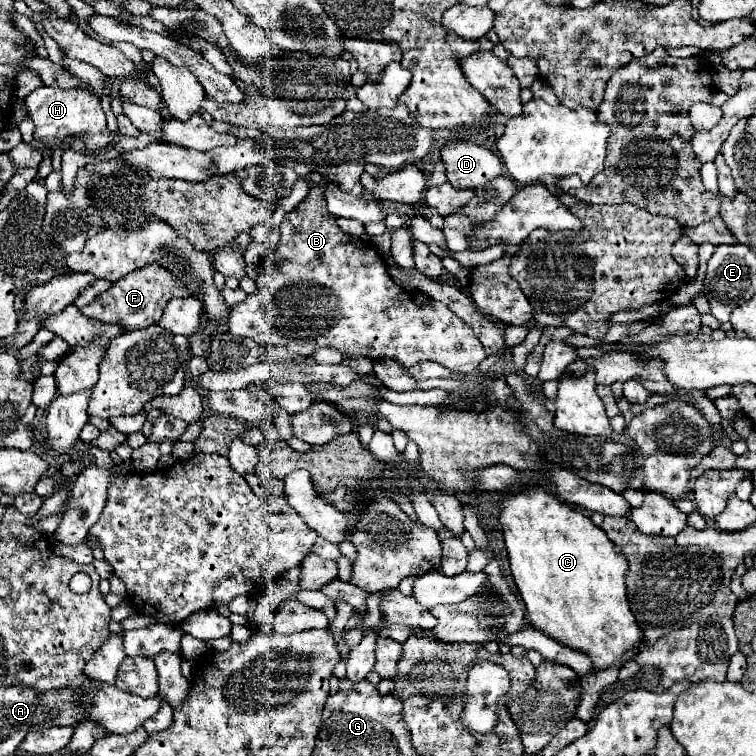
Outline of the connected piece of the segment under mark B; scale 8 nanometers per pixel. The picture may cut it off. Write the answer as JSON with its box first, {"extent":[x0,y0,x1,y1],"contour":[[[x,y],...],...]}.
{"extent":[230,184,486,374],"contour":[[[328,184],[312,186],[308,196],[282,220],[276,262],[270,270],[262,272],[256,278],[258,292],[250,294],[244,302],[232,306],[230,334],[252,338],[258,344],[286,346],[288,350],[306,356],[310,356],[314,350],[322,346],[332,346],[350,358],[352,356],[370,356],[372,360],[392,358],[406,368],[418,362],[432,360],[454,372],[462,374],[474,372],[476,366],[486,358],[486,352],[476,334],[472,332],[472,328],[466,326],[442,302],[430,300],[428,304],[416,304],[414,298],[392,280],[382,260],[382,254],[374,246],[338,228],[336,216],[332,216],[324,208],[324,190],[328,190]]]}

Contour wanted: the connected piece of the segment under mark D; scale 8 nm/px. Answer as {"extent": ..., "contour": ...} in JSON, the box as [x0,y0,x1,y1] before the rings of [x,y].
{"extent":[442,142,502,190],"contour":[[[446,142],[442,148],[448,182],[460,190],[474,190],[502,176],[500,158],[474,142]]]}

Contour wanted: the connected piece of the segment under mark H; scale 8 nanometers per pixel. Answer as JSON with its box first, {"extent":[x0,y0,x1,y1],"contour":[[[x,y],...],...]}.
{"extent":[24,86,108,148],"contour":[[[40,86],[34,92],[30,92],[24,98],[24,104],[28,108],[28,116],[34,120],[34,138],[36,140],[44,140],[44,142],[56,142],[56,140],[64,140],[66,136],[72,134],[86,134],[86,142],[84,146],[76,146],[76,148],[100,148],[108,144],[108,126],[106,126],[106,114],[102,110],[100,98],[94,96],[88,90],[82,88],[58,88],[58,86]]]}

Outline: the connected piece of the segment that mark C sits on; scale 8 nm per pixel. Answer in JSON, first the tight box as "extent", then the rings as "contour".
{"extent":[500,488,644,670],"contour":[[[542,488],[522,490],[512,498],[502,500],[500,522],[510,558],[512,576],[522,594],[522,600],[526,604],[526,614],[534,630],[544,632],[546,636],[554,638],[556,642],[572,650],[584,652],[592,660],[594,670],[610,668],[616,664],[622,666],[624,664],[622,656],[626,652],[640,650],[644,646],[640,626],[636,624],[630,612],[630,604],[626,598],[624,574],[628,562],[610,542],[610,538],[602,532],[602,528],[594,526],[590,518],[584,516],[580,510],[570,508],[568,504],[560,502],[556,496],[548,494]]]}

